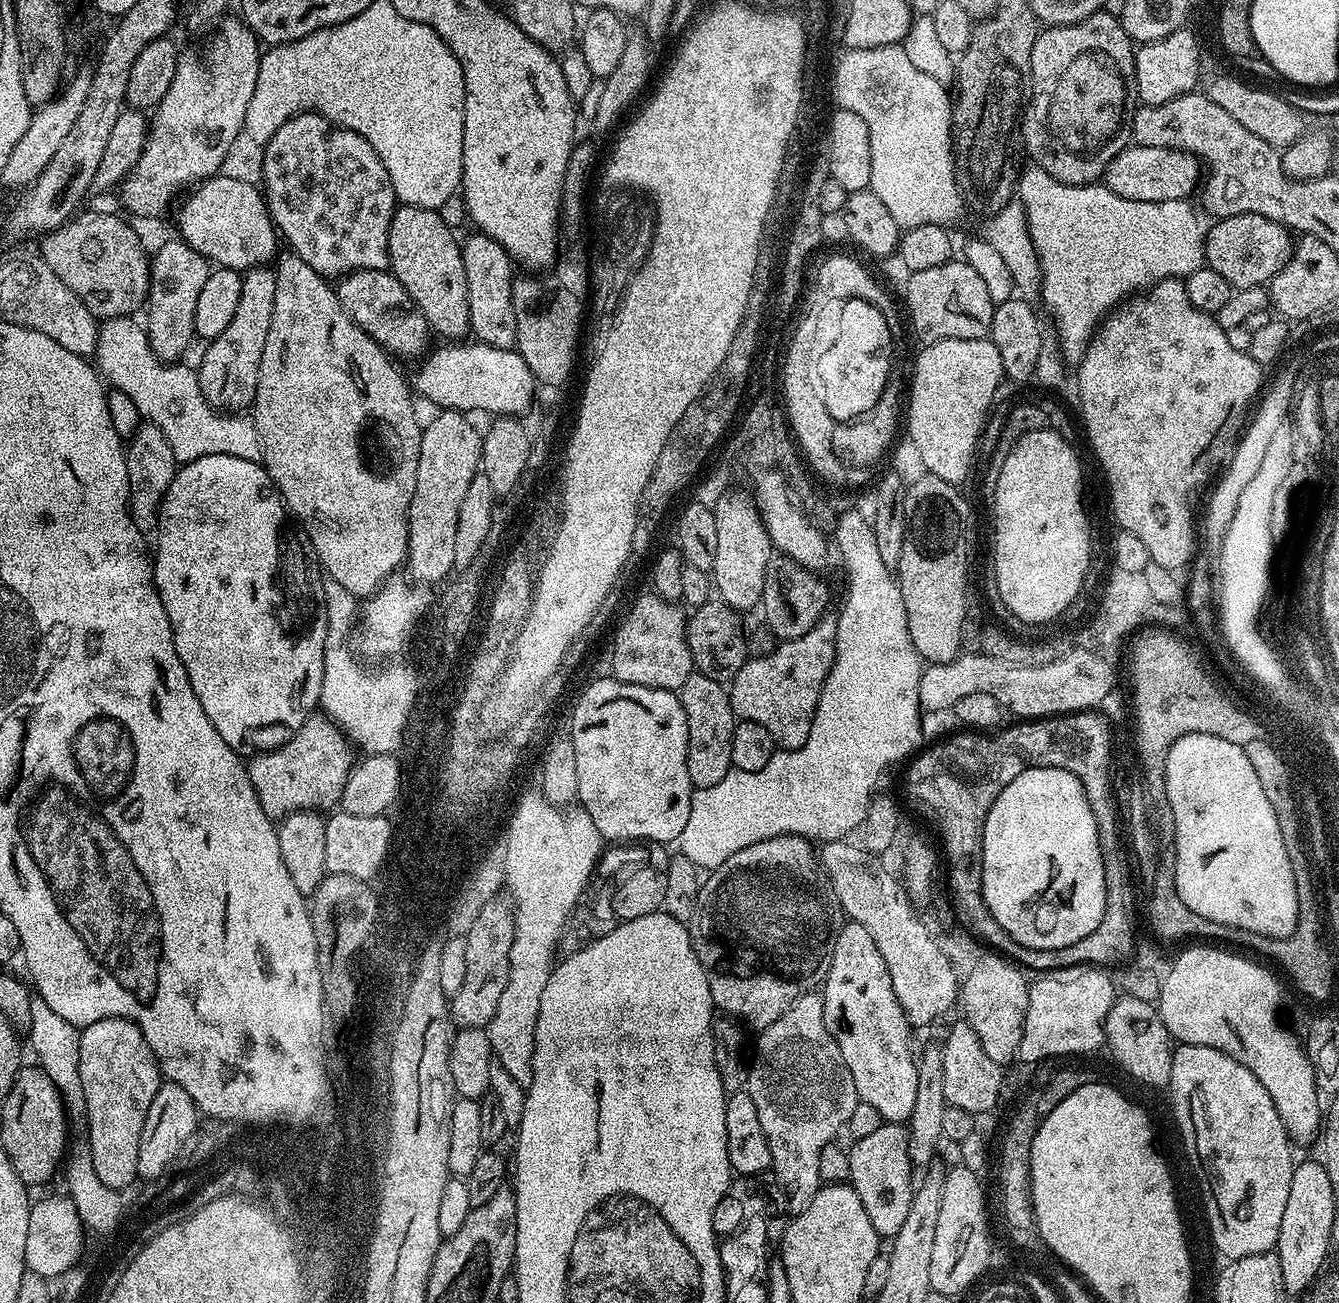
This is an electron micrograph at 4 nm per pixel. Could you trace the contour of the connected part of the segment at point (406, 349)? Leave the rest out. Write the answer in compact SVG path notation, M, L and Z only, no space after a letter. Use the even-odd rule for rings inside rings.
M358 270L345 272L335 281L334 287L346 314L354 318L354 322L374 342L378 342L385 352L393 357L416 356L420 358L429 351L428 336L430 329L422 310L406 294L406 286L398 282L388 270Z

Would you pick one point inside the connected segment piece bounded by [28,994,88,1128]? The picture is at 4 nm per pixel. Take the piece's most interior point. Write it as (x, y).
(56, 1043)

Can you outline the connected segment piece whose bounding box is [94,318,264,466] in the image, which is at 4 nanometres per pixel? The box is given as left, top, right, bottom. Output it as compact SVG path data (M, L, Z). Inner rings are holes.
M136 318L105 320L100 324L94 364L101 377L115 391L134 398L134 406L138 406L141 417L146 418L147 423L158 426L158 430L166 434L166 442L170 442L170 450L174 450L177 465L183 466L210 454L230 454L234 458L263 461L264 447L256 429L256 421L244 414L225 414L219 408L214 408L202 394L197 369L187 368L184 362L165 363L157 358L148 341L147 327L141 321L139 324Z

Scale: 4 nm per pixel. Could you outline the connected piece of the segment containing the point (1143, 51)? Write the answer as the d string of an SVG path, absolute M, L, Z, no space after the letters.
M1188 26L1179 28L1174 30L1174 34L1166 34L1166 38L1141 44L1135 49L1132 62L1136 94L1141 105L1162 106L1162 102L1170 102L1170 98L1197 91L1201 83L1200 40L1190 29Z

